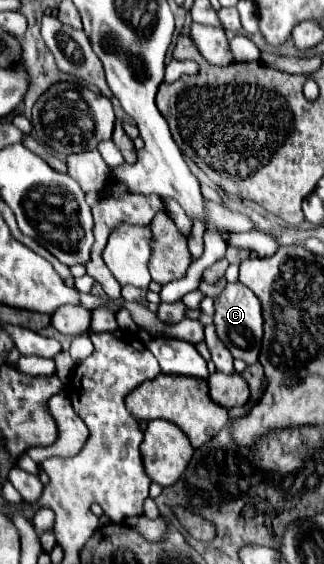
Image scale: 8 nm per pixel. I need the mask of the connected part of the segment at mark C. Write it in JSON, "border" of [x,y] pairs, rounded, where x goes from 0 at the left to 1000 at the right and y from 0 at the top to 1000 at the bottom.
{"border":[[[744,500],[701,504],[688,521],[664,532],[664,582],[670,596],[688,603],[688,610],[707,617],[719,635],[750,638],[756,645],[787,645],[806,621],[806,599],[812,599],[812,557],[806,557],[806,535],[799,528]]]}

